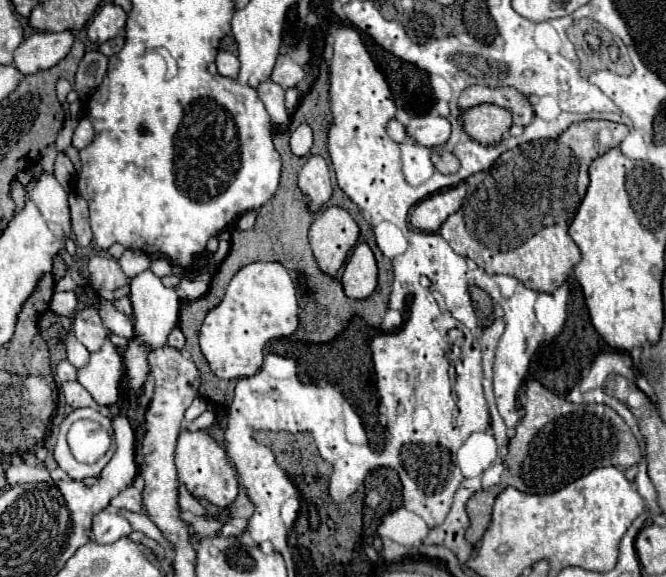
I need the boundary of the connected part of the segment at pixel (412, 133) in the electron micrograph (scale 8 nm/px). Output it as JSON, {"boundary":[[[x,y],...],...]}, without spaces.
{"boundary":[[[430,114],[414,116],[406,124],[406,132],[408,132],[408,138],[412,138],[416,144],[434,148],[448,140],[450,122],[442,116],[430,116]]]}

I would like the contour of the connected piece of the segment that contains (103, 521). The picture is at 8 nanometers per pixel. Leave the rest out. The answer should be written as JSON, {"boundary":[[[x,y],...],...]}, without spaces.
{"boundary":[[[100,510],[92,518],[92,534],[98,544],[112,544],[122,536],[128,536],[130,532],[132,532],[130,522],[122,518],[118,512]]]}

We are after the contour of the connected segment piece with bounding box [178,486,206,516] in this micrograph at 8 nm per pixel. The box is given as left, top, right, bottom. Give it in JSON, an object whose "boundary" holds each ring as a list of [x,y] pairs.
{"boundary":[[[180,486],[178,498],[180,498],[180,508],[182,508],[182,510],[186,510],[186,512],[190,512],[190,514],[194,514],[194,516],[204,516],[204,514],[206,514],[206,508],[204,508],[194,496],[190,496],[184,486]]]}

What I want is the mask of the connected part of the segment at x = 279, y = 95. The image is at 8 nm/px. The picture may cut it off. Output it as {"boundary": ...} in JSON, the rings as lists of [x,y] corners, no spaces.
{"boundary":[[[270,80],[260,82],[260,86],[256,86],[256,90],[258,90],[258,96],[262,98],[262,102],[264,102],[264,106],[266,106],[272,122],[276,126],[288,124],[290,114],[288,114],[286,106],[284,106],[284,90],[278,84],[270,82]]]}

